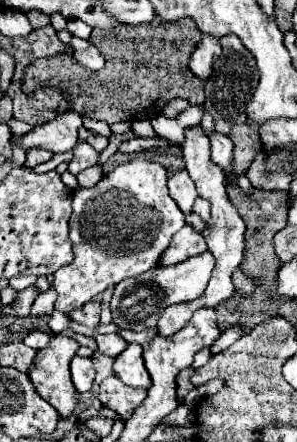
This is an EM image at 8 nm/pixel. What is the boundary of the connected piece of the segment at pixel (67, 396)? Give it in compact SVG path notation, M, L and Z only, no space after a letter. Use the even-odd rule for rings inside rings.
M53 335L49 345L41 351L37 351L35 359L33 359L33 365L29 369L29 379L35 387L35 391L47 401L51 403L57 413L61 417L69 417L75 403L77 403L77 391L73 391L73 383L71 383L71 375L69 375L69 363L73 359L73 355L77 353L79 349L79 343L73 339L73 337L67 337L67 335Z

